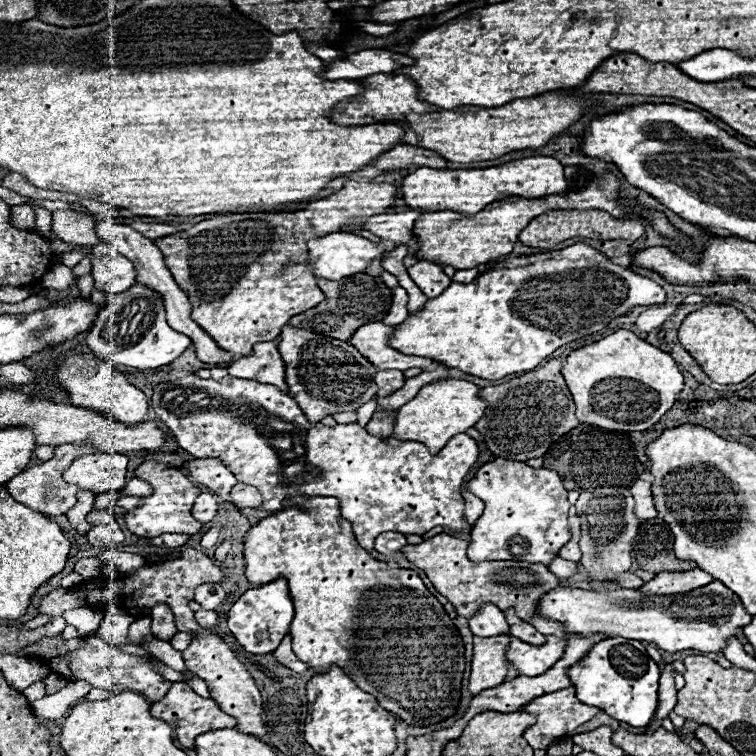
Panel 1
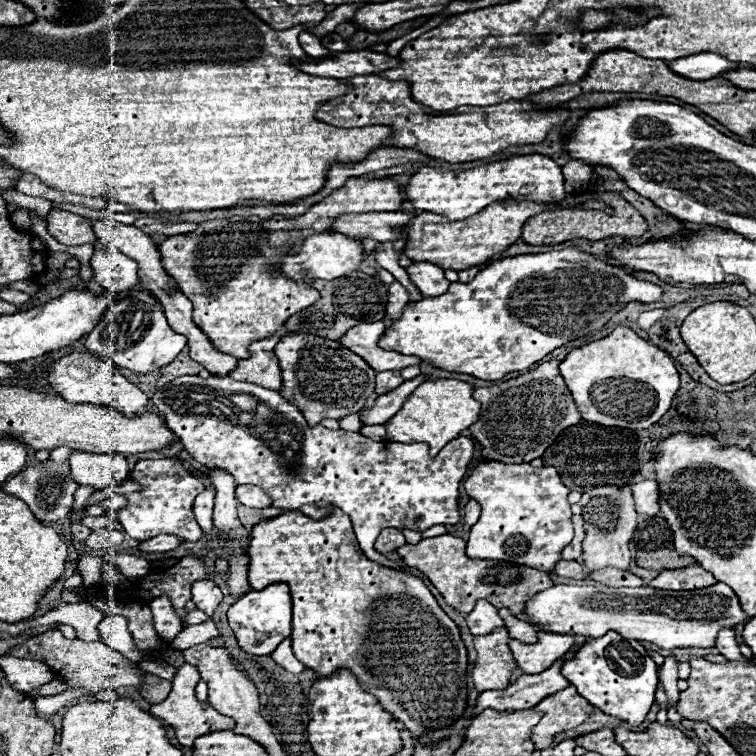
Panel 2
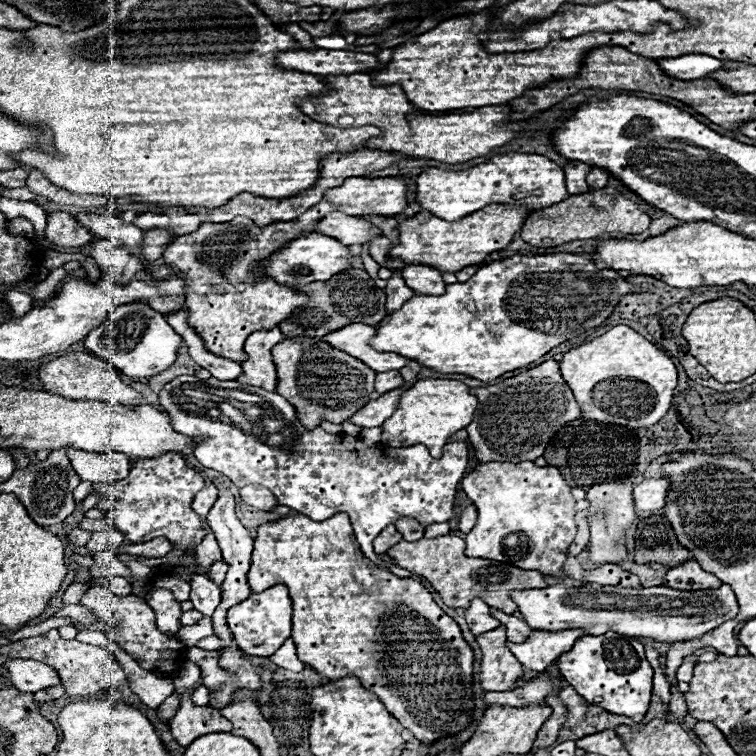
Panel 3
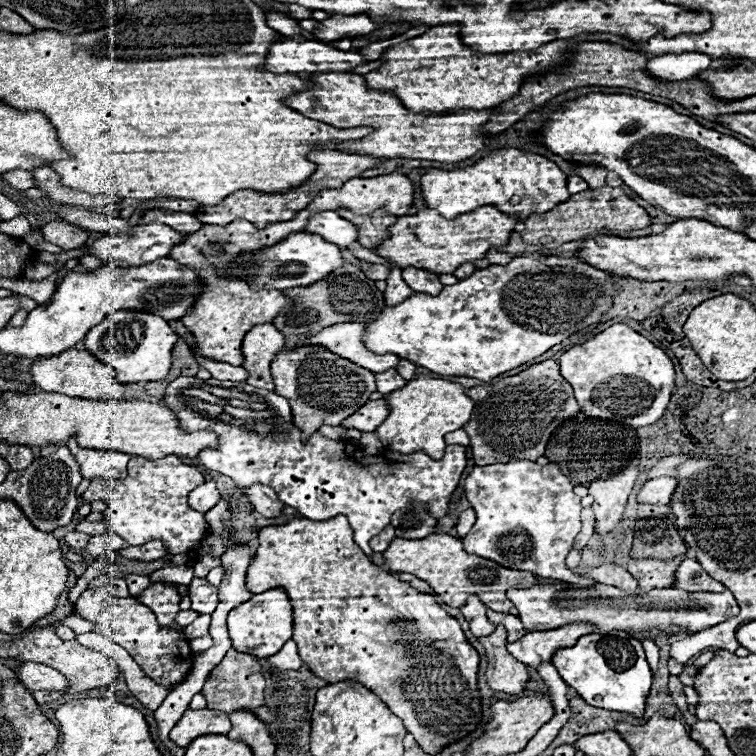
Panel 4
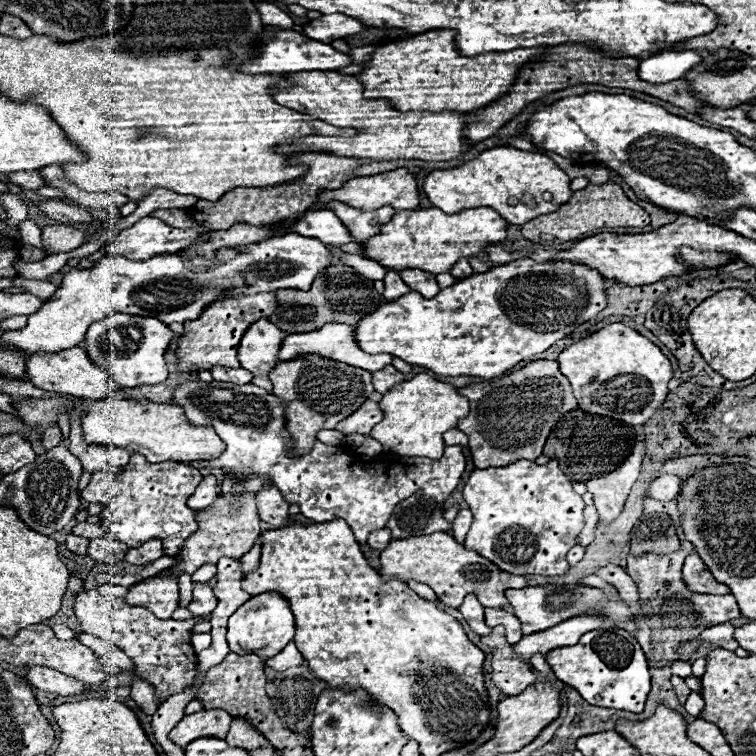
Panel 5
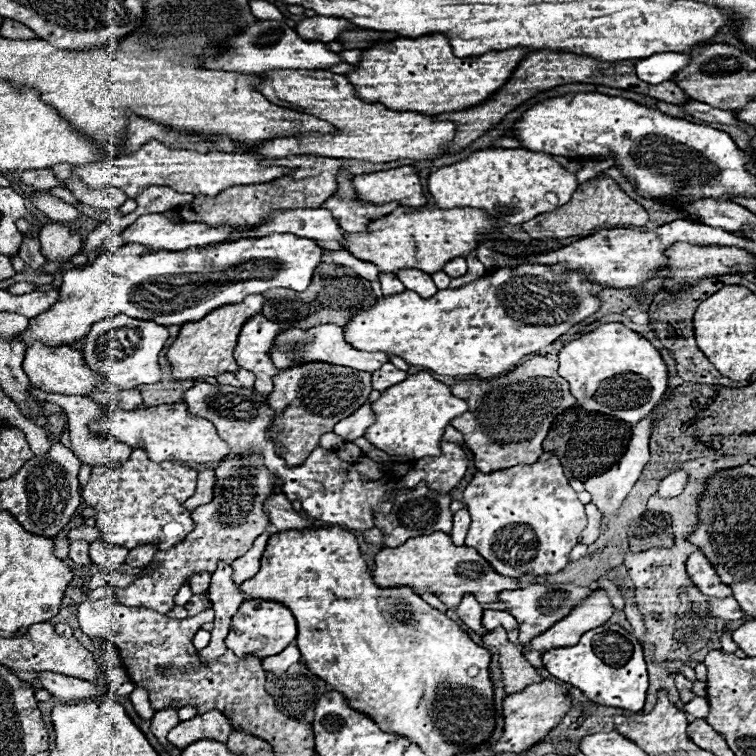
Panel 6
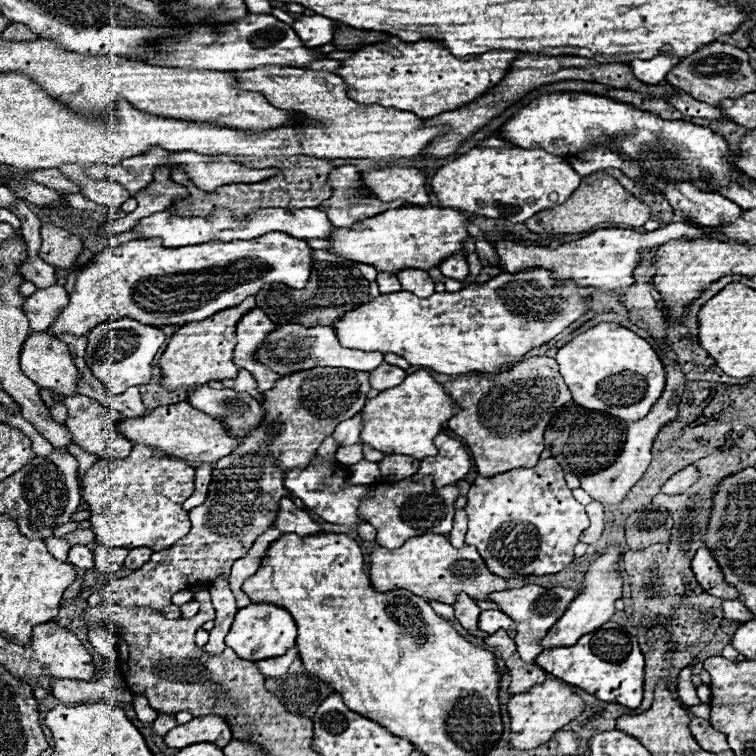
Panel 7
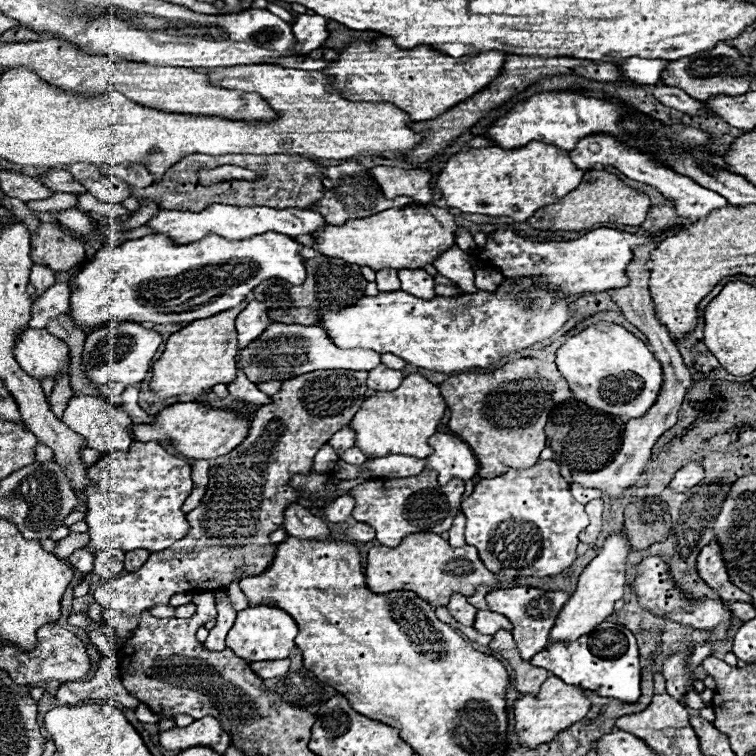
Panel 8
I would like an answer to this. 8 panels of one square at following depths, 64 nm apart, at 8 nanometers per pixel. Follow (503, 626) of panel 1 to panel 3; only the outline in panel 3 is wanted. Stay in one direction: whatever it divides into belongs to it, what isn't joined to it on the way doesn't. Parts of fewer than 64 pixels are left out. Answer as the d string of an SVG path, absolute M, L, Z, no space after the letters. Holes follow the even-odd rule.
M474 598L470 602L470 608L466 610L466 622L468 622L474 636L480 636L480 634L490 632L496 626L500 626L500 622L496 618L492 618L490 606L480 598Z

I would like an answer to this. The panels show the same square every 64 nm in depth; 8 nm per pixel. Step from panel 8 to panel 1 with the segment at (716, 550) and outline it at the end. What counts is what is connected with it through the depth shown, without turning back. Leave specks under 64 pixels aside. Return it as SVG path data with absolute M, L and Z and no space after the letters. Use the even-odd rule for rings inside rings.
M700 568L690 570L690 572L660 572L650 582L646 582L640 588L640 592L642 594L656 594L656 596L682 594L682 592L688 592L694 588L702 588L710 582L712 582L712 576Z

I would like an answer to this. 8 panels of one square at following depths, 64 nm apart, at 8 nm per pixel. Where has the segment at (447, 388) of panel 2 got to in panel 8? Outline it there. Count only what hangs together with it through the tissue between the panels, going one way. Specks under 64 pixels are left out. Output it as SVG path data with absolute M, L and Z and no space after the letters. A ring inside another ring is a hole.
M410 374L404 382L390 392L376 392L366 398L362 408L350 420L350 426L356 430L356 446L364 454L372 454L376 458L390 454L406 454L414 458L428 458L432 454L432 446L428 438L436 434L440 420L444 418L448 406L436 384L428 382L422 374Z

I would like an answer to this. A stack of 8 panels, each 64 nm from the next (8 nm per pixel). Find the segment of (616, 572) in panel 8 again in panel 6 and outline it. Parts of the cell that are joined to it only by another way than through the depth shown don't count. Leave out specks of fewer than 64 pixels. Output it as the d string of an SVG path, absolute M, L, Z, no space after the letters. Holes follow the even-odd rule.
M596 590L592 596L588 596L584 602L572 610L566 618L556 622L552 628L542 632L540 636L530 640L530 650L550 650L550 648L562 648L562 646L576 646L582 634L588 630L594 630L596 626L602 626L610 620L614 608L610 604L610 598L604 590Z

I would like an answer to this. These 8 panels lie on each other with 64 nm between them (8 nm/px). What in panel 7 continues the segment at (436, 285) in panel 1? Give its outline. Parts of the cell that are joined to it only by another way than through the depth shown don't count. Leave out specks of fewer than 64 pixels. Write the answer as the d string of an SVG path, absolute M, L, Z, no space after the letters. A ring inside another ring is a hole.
M406 268L406 270L400 270L396 272L398 280L402 282L402 290L406 292L412 292L420 298L428 298L432 296L436 290L434 290L434 280L430 278L428 272L424 270L416 270L416 268Z

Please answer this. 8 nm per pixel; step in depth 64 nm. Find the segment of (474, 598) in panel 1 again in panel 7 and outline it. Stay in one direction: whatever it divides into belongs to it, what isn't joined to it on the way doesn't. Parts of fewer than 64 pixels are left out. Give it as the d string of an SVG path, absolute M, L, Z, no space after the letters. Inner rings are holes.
M442 534L414 536L396 550L376 548L370 554L370 580L378 592L386 590L410 590L426 600L438 600L444 604L456 602L456 594L466 592L476 600L488 600L492 592L508 588L508 580L492 574L474 546L454 548Z

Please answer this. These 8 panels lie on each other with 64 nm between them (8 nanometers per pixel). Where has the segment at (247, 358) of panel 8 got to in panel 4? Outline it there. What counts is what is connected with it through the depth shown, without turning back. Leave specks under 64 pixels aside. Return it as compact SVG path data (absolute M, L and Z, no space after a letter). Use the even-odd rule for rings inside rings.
M358 322L338 324L338 326L324 328L316 336L308 336L306 340L300 340L296 346L304 346L304 344L324 346L330 352L340 354L342 358L348 358L374 374L396 368L400 358L396 358L396 354L372 354L362 342L364 334L366 334L364 324L358 324Z

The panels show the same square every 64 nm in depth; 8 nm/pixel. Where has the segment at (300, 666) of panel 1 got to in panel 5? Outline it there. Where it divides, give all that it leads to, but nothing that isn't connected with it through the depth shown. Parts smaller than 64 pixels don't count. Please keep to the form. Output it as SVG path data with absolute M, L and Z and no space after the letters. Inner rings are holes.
M290 642L290 644L280 652L280 654L268 658L268 660L266 660L266 666L274 668L276 672L284 672L284 670L288 670L288 668L300 666L302 660L304 660L304 658L302 658L302 654L296 650L294 642Z

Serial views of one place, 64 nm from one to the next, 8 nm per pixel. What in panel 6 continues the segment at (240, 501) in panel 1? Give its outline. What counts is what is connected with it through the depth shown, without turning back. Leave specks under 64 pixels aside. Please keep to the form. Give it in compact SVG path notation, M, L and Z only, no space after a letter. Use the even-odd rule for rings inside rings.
M270 494L262 502L262 510L268 516L268 522L272 526L276 526L278 530L306 530L306 528L310 528L308 520L292 508L292 502L288 502L288 498L284 498L284 494Z

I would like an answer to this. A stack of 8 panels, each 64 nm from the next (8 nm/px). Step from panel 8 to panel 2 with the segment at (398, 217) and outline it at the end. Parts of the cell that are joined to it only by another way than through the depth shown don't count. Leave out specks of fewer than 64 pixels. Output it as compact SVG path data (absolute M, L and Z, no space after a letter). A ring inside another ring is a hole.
M492 202L478 214L466 220L450 222L448 218L440 218L440 214L420 212L406 226L406 248L404 254L414 262L432 262L440 268L452 270L468 270L472 266L480 266L488 262L494 254L508 250L522 234L522 226L530 216L536 216L548 208L556 208L560 202L552 204L536 204L536 202Z

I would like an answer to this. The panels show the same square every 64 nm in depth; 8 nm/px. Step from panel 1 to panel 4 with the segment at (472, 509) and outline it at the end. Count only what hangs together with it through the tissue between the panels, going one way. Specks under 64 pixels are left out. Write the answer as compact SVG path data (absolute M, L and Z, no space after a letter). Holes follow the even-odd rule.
M472 508L464 510L464 512L460 514L460 518L458 518L458 524L456 524L456 532L458 532L458 536L466 536L466 534L470 532L470 528L474 526L474 520L476 520L474 510L472 510Z

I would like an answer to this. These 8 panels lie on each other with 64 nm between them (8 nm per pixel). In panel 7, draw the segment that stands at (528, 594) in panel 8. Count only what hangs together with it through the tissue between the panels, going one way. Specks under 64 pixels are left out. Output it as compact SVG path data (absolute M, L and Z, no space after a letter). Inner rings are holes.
M528 584L516 590L502 590L502 592L492 592L490 602L496 602L504 614L508 614L516 622L516 646L520 652L520 658L528 664L536 664L536 656L542 652L540 650L540 640L544 634L560 620L560 614L568 608L568 602L576 598L578 590L564 588L564 586L554 586L554 588L542 588L536 584Z

